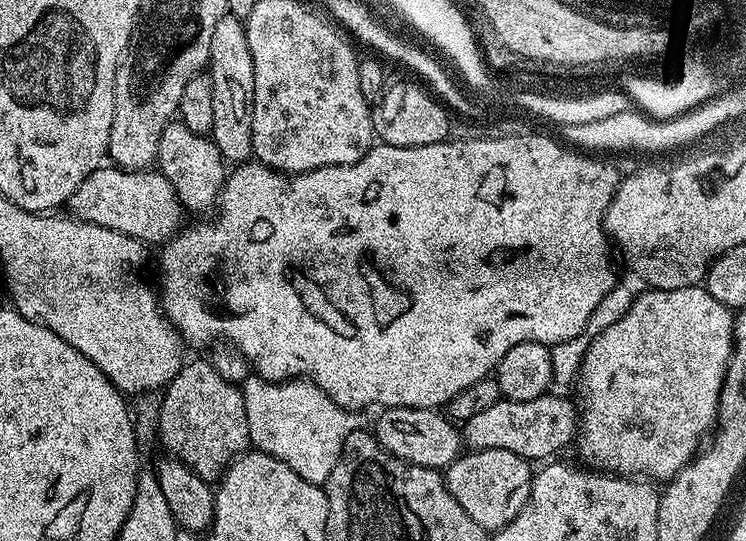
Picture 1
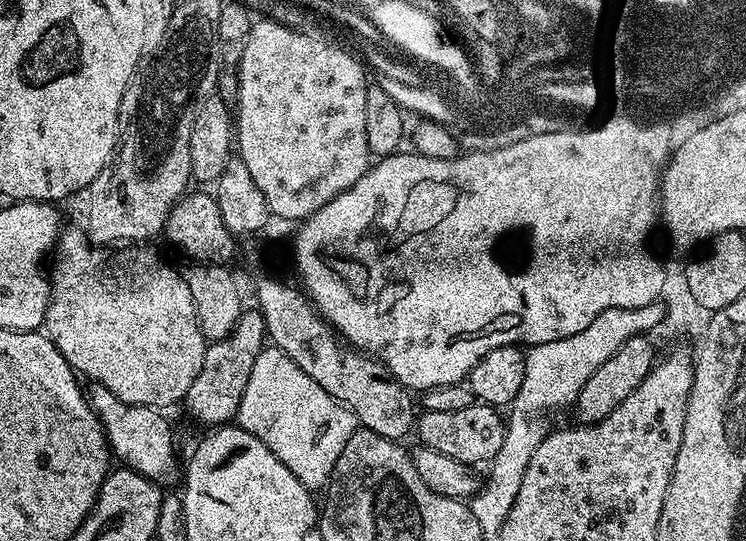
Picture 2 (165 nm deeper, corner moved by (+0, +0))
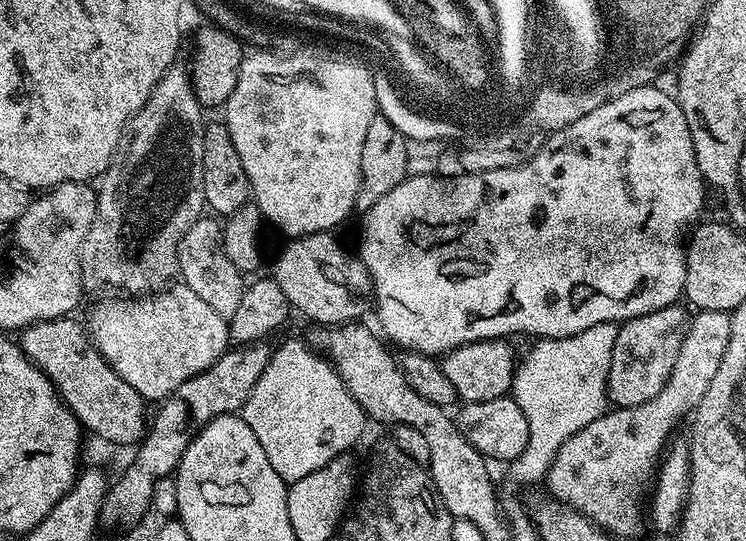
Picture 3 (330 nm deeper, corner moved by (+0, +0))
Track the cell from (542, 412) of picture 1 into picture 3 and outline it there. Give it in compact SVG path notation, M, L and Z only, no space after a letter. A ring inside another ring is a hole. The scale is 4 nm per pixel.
M679 303L671 304L662 310L625 320L617 327L608 375L609 405L618 408L642 406L642 402L650 402L650 398L666 386L674 362L678 362L678 350L682 350L682 338L686 338L690 321L689 313L684 313L680 307Z

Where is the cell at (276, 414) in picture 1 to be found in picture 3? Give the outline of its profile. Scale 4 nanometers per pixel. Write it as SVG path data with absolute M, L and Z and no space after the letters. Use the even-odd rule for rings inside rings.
M284 340L275 345L266 370L244 403L242 415L254 430L270 466L286 482L314 474L338 454L349 451L364 432L366 417L360 404L343 384L330 359L308 342Z

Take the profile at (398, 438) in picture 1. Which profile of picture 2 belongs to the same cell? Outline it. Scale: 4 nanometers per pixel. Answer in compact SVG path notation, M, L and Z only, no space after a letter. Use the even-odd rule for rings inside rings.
M473 402L466 410L446 410L445 412L424 412L414 425L415 435L420 435L419 443L438 454L446 454L446 458L454 458L463 464L479 466L483 462L491 462L502 450L506 420L499 416L497 409L491 404Z

